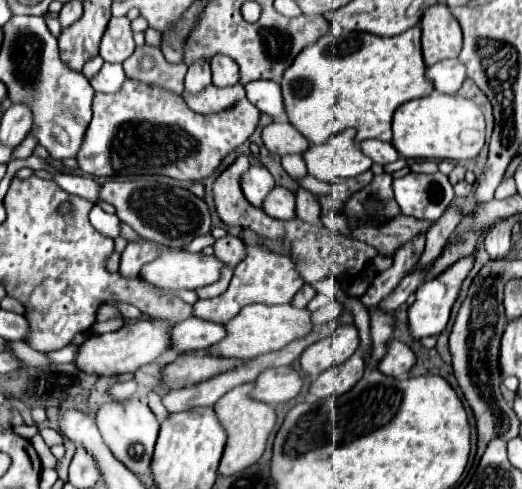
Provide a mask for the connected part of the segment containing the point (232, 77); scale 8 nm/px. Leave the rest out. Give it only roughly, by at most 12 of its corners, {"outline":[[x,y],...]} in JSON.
{"outline":[[227,56],[211,60],[213,84],[219,88],[239,82],[239,68]]}

